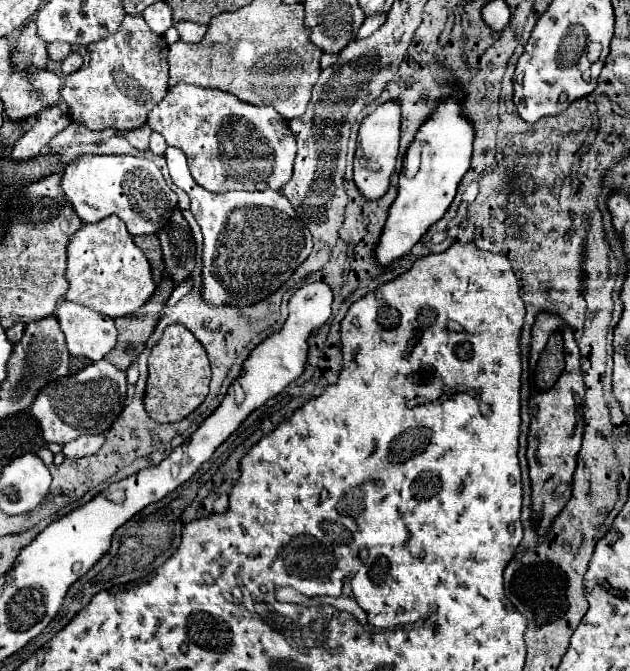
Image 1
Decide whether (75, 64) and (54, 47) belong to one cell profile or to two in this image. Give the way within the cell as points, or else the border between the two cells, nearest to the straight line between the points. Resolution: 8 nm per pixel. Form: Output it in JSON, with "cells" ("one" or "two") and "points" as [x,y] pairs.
{"cells":"two","points":[[61,63],[63,60],[65,60],[65,58],[67,58],[67,56],[69,56],[69,54],[72,54],[73,50]]}

